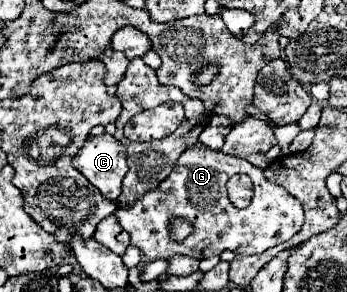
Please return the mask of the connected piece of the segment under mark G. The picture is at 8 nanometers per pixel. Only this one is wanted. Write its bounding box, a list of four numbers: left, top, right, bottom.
[115,142,303,262]

